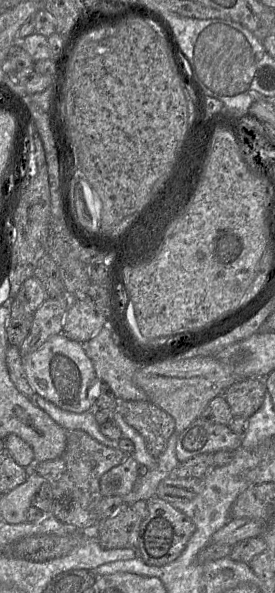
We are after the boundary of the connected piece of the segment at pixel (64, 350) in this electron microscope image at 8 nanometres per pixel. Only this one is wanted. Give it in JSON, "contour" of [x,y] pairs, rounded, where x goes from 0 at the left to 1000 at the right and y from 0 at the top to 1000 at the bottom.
{"contour":[[[225,562],[193,565],[131,592],[84,600],[80,616],[131,664],[236,693],[302,696],[335,690],[338,669],[324,663],[353,636],[298,578],[255,573]]]}

